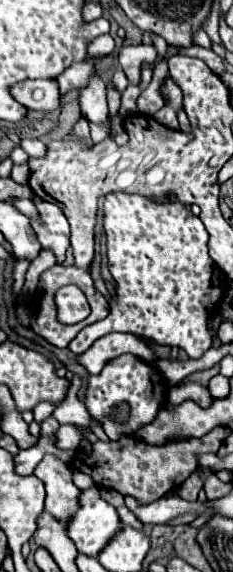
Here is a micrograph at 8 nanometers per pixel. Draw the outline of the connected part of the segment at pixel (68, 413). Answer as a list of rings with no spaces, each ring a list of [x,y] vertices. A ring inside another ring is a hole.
[[[74,375],[72,379],[72,387],[68,391],[68,397],[62,405],[58,405],[52,413],[52,417],[60,423],[60,425],[66,425],[66,423],[74,423],[74,425],[86,425],[90,421],[90,415],[84,407],[84,403],[78,399],[78,389],[82,385],[82,379],[78,375]]]

